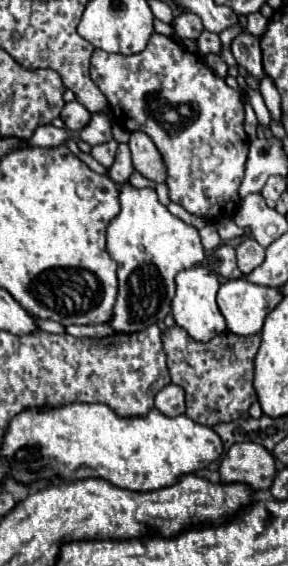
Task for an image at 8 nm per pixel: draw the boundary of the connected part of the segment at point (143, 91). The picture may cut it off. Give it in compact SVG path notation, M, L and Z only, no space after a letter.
M153 34L147 48L133 56L95 50L91 56L91 80L107 96L115 122L129 132L145 132L155 142L167 166L167 186L173 202L211 222L231 216L233 206L239 204L239 184L249 150L249 140L243 130L245 112L237 90L229 88L201 58L163 34Z

